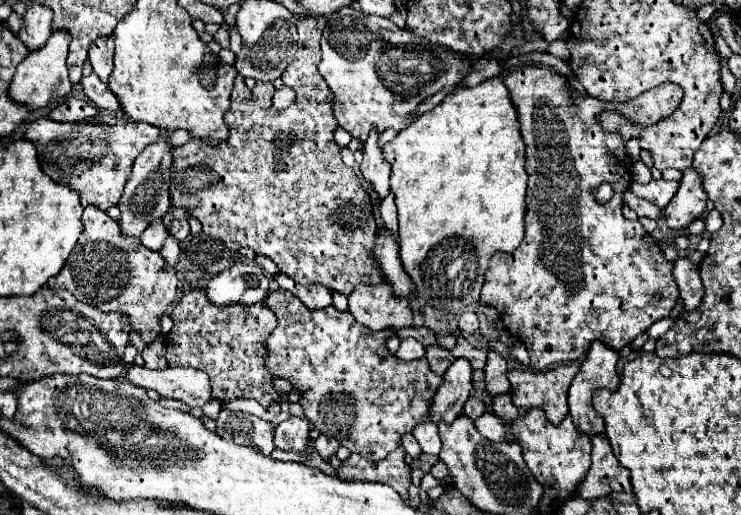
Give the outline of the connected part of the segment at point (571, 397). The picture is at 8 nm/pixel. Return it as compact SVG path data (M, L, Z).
M594 340L594 344L590 344L590 348L586 350L586 358L580 366L580 372L574 376L572 380L572 386L568 390L568 406L570 406L570 416L574 420L574 424L582 430L582 432L588 432L588 434L602 434L604 432L604 420L602 416L594 410L592 406L592 392L596 388L608 388L608 390L614 390L620 382L618 374L616 374L616 364L618 364L620 356L618 356L618 350L614 348L606 348L602 346L598 340Z

